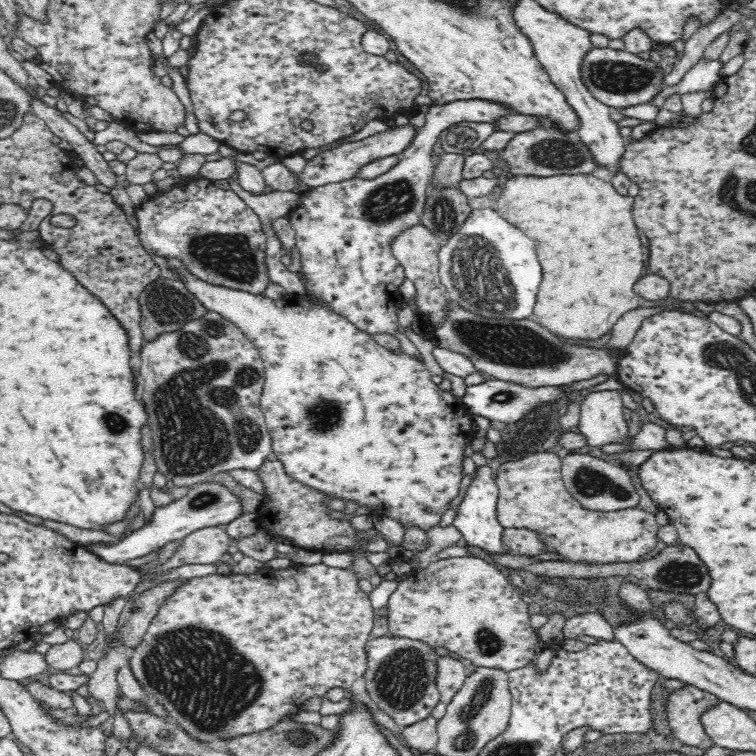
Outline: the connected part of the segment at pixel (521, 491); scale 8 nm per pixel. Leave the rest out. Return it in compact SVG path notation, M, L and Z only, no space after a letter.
M538 451L520 460L504 462L498 466L495 483L498 487L496 520L504 529L524 528L538 532L546 543L546 549L559 552L566 561L586 561L588 563L619 563L635 561L650 552L658 541L659 525L656 515L643 509L625 508L612 512L598 512L582 508L579 502L565 488L561 473L561 458L554 451Z

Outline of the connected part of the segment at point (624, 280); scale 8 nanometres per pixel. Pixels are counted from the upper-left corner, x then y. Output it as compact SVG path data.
M590 173L545 177L520 175L507 180L501 195L493 200L493 209L536 242L542 282L532 320L540 327L550 328L548 332L556 337L598 340L610 333L626 312L642 305L644 300L634 292L644 270L644 252L633 219L633 202L634 197L622 196L611 183Z

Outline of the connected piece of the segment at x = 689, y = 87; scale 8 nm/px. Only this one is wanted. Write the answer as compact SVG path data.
M700 58L688 72L684 73L678 84L666 86L652 102L662 108L664 99L670 93L678 92L682 95L684 92L713 89L722 80L719 75L721 66L719 60Z

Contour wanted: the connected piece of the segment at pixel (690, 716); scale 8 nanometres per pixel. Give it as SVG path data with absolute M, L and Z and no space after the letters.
M692 685L671 692L667 706L668 721L676 738L702 750L714 746L700 724L699 714L718 701L714 694Z

